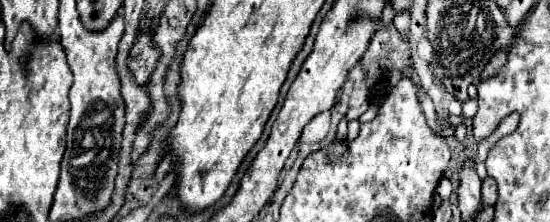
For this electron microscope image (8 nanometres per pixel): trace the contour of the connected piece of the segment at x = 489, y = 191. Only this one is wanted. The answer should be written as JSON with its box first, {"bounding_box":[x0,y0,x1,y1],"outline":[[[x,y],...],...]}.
{"bounding_box":[482,178,498,206],"outline":[[[484,178],[482,180],[482,206],[494,206],[498,198],[498,190],[496,190],[496,182],[494,178]]]}

